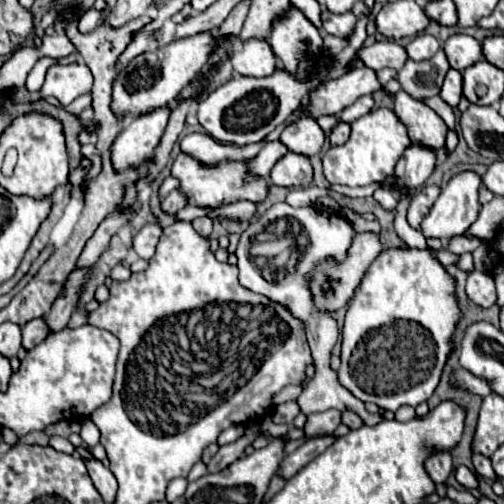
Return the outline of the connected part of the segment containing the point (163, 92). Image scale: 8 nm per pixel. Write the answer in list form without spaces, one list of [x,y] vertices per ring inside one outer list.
[[[218,28],[208,32],[198,32],[194,36],[176,40],[168,46],[162,46],[160,50],[146,52],[130,60],[128,66],[124,66],[114,80],[112,110],[124,118],[128,114],[150,112],[154,108],[170,104],[178,96],[178,92],[206,66],[210,54],[214,52],[216,36],[218,36]]]

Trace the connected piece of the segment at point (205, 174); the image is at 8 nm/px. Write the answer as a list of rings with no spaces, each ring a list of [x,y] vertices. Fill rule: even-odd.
[[[180,154],[172,166],[172,176],[180,178],[182,184],[180,188],[188,194],[190,204],[196,206],[220,206],[220,204],[230,204],[234,200],[250,200],[250,202],[260,202],[266,196],[266,188],[268,182],[264,180],[252,180],[250,176],[246,176],[246,164],[240,160],[228,160],[228,162],[220,162],[216,166],[210,168],[202,168],[194,158]]]

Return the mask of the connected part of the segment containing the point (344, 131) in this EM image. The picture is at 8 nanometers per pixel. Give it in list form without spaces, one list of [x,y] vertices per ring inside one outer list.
[[[338,122],[338,124],[332,128],[330,144],[332,144],[332,146],[340,146],[340,144],[346,142],[348,136],[350,136],[350,124],[346,124],[346,122]]]

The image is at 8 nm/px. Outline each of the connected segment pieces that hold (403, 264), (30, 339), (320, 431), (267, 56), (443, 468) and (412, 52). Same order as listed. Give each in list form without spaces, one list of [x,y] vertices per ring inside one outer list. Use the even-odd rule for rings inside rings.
[[[396,248],[382,252],[366,270],[362,284],[356,288],[356,294],[346,312],[346,322],[342,330],[342,364],[338,370],[340,384],[362,402],[374,402],[382,410],[396,412],[400,406],[418,406],[420,402],[426,402],[436,390],[446,358],[452,352],[452,334],[456,322],[462,318],[462,312],[458,310],[454,300],[454,280],[440,266],[440,262],[432,258],[432,252],[434,250],[430,248]],[[352,360],[362,360],[362,386],[360,374],[350,364]]]
[[[44,318],[30,320],[30,322],[22,328],[22,346],[24,346],[26,350],[32,350],[32,348],[34,348],[38,342],[42,342],[46,336],[48,336],[48,328],[46,328]]]
[[[324,410],[324,412],[310,414],[304,430],[306,430],[308,438],[324,436],[324,434],[330,434],[340,422],[342,420],[340,420],[340,412],[338,410]]]
[[[246,40],[242,50],[230,56],[232,68],[242,76],[270,76],[276,70],[276,56],[266,40]]]
[[[440,450],[438,454],[430,454],[430,458],[426,458],[426,472],[430,474],[430,478],[436,484],[446,482],[446,478],[454,472],[450,452],[448,450]]]
[[[420,34],[416,36],[408,46],[406,46],[406,52],[408,52],[408,58],[414,60],[414,62],[422,62],[426,58],[432,58],[436,52],[438,52],[440,44],[434,36],[428,36],[428,34]]]

